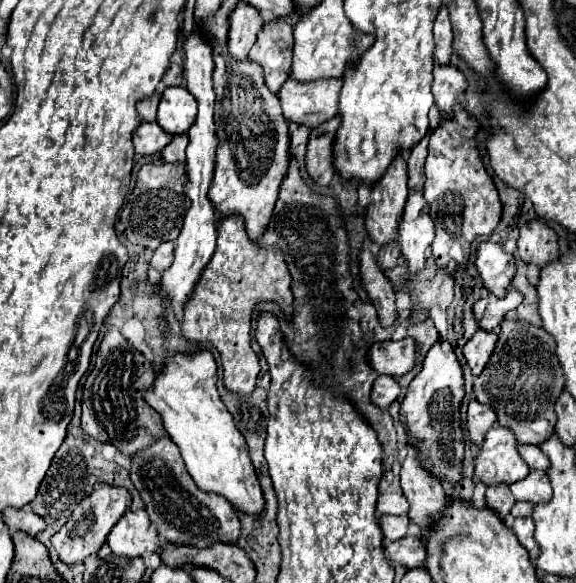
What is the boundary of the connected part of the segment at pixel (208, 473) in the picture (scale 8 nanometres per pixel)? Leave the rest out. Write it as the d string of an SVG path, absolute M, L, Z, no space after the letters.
M197 352L195 356L173 356L167 360L163 372L147 390L145 400L161 414L169 438L179 446L187 472L209 494L219 494L231 502L239 512L261 516L265 498L253 470L245 438L233 424L233 416L225 408L217 392L217 364L211 352Z

